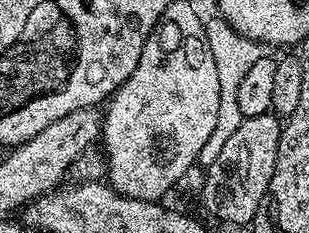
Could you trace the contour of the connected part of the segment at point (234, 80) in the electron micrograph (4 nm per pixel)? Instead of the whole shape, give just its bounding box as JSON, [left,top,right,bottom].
[198,18,268,166]

